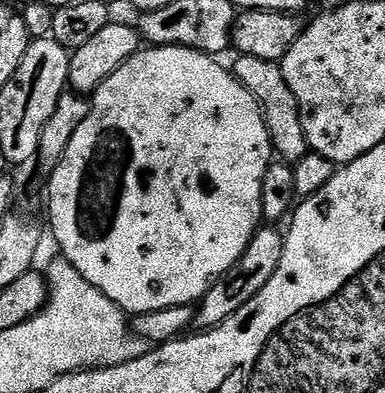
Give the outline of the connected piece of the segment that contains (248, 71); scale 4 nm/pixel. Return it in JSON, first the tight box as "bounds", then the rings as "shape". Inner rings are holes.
{"bounds":[231,55,310,163],"shape":[[[255,55],[238,56],[237,62],[231,65],[231,72],[247,91],[259,103],[263,111],[265,126],[273,144],[273,152],[282,161],[296,163],[310,152],[309,140],[303,131],[303,119],[299,111],[299,103],[295,95],[291,95],[291,87],[287,87],[287,79],[283,75],[280,64],[267,59],[255,59]]]}

